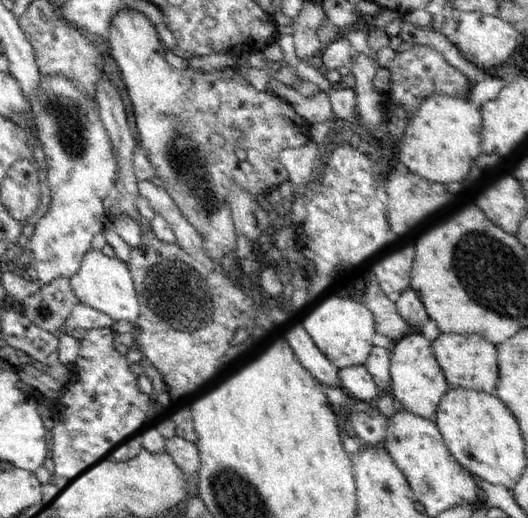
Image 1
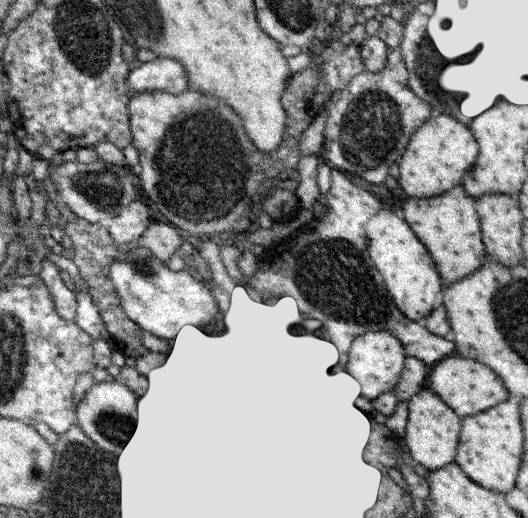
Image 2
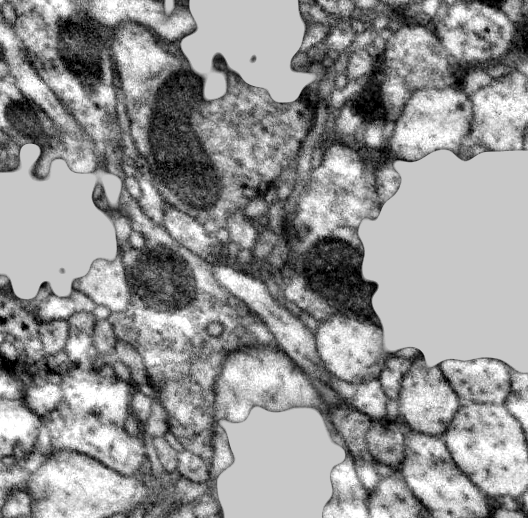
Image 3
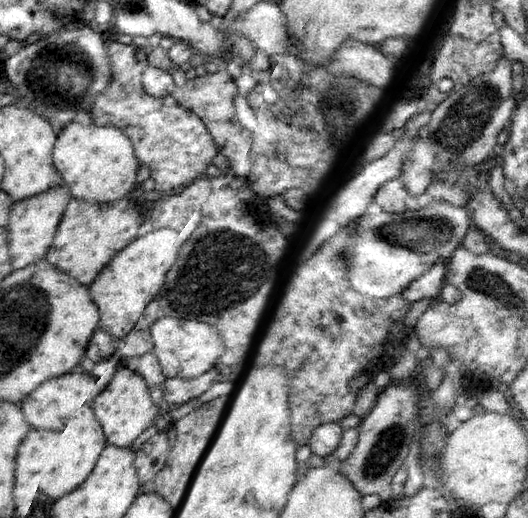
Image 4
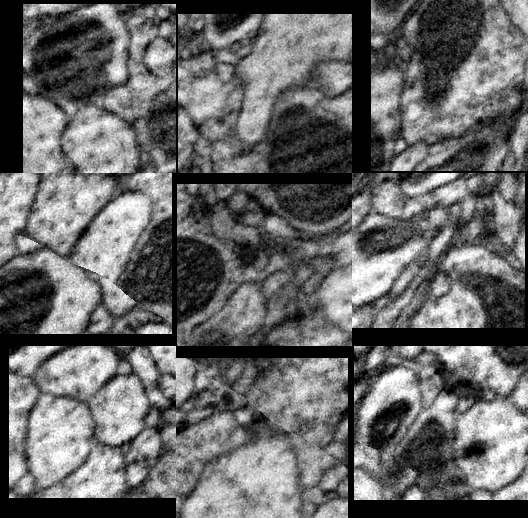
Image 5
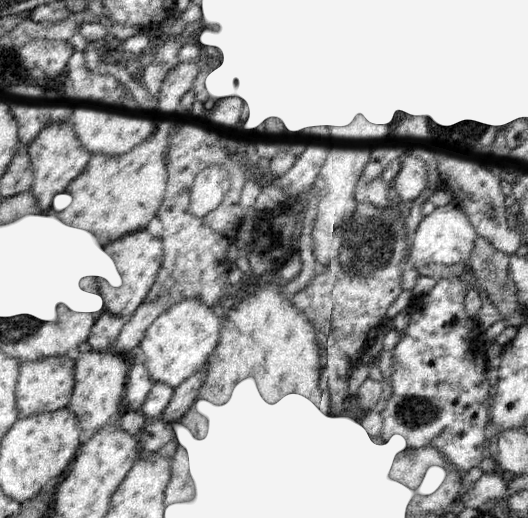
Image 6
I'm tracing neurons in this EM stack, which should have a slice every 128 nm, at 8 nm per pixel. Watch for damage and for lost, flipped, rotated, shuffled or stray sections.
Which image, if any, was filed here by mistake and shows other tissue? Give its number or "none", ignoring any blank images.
none

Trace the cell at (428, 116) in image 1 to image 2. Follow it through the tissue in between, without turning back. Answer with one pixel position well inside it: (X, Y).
(440, 150)

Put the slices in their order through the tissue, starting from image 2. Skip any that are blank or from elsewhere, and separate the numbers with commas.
2, 5, 4, 3, 1, 6

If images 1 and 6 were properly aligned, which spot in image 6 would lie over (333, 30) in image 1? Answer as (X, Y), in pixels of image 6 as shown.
(198, 49)

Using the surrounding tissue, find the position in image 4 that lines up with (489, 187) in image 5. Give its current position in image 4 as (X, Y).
(500, 191)

